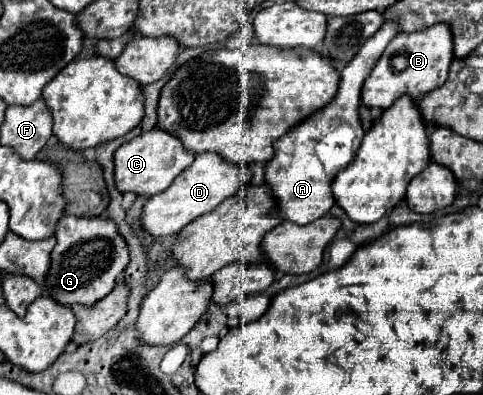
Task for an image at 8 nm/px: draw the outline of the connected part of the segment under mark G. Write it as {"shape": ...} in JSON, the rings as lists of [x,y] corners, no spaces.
{"shape":[[[65,215],[57,225],[57,245],[47,273],[49,297],[63,305],[91,305],[109,295],[129,263],[129,247],[113,219]]]}

